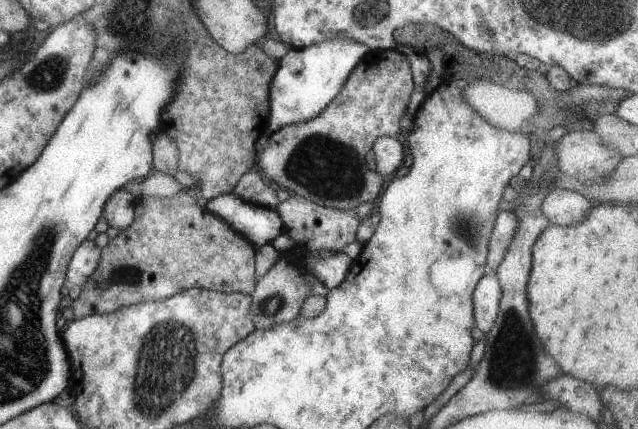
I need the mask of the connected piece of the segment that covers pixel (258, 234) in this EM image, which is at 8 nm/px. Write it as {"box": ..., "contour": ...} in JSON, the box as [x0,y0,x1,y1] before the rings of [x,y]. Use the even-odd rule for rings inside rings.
{"box":[206,192,284,248],"contour":[[[234,192],[212,198],[206,208],[210,213],[222,218],[236,233],[244,235],[256,248],[272,244],[278,236],[284,233],[283,221],[275,209],[251,204],[240,196],[236,196]]]}

